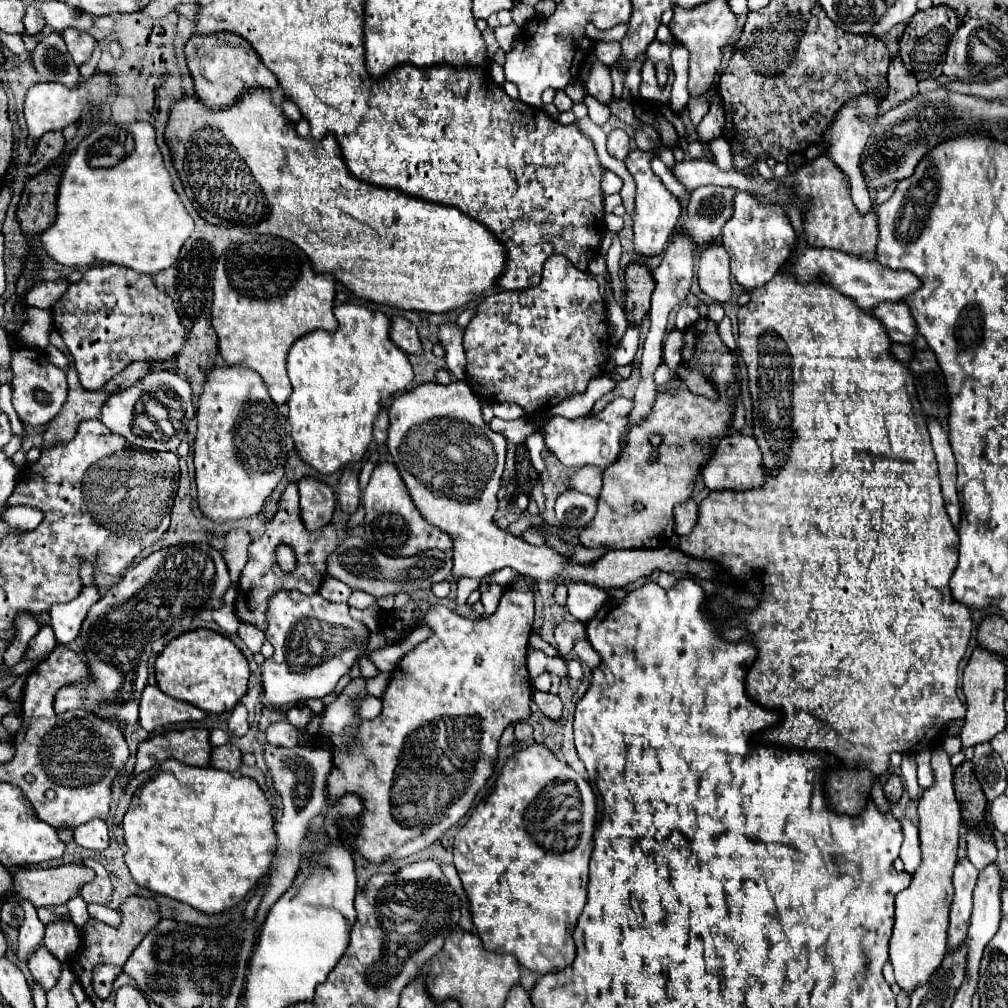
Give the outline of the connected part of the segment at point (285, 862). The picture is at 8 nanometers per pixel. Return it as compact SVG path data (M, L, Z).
M267 745L265 761L269 767L269 773L273 775L275 789L281 793L281 799L283 799L283 815L275 823L279 847L274 856L275 864L272 865L268 874L269 887L263 897L263 899L273 899L273 893L285 893L285 889L291 887L295 873L299 869L301 839L305 837L305 831L309 829L309 823L313 821L313 817L321 815L321 811L325 809L325 803L327 803L325 785L327 785L327 775L331 771L331 751L325 747L315 747L315 745L301 745L301 747L297 745L293 749Z

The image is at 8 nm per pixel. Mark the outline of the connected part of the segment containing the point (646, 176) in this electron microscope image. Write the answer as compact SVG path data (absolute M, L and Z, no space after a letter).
M633 151L629 153L629 157L625 159L625 165L629 169L629 173L633 175L635 183L637 183L637 195L635 195L635 237L633 237L633 245L635 245L635 253L641 257L655 257L661 255L667 247L669 235L675 229L677 223L677 207L681 207L679 199L675 195L671 195L665 185L661 183L661 179L653 173L651 169L651 159L657 153L643 153L643 151Z

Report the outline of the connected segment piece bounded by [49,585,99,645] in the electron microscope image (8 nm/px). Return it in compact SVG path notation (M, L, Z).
M91 585L91 587L83 587L77 599L51 607L51 611L49 611L51 627L53 627L55 639L59 643L67 645L67 643L71 643L79 635L81 623L83 623L87 611L89 611L89 607L97 599L99 599L97 585Z

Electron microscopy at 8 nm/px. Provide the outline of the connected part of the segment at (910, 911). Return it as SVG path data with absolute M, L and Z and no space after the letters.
M943 751L933 753L931 767L935 773L935 783L923 791L919 801L919 839L923 861L913 875L911 885L895 899L895 927L889 943L889 961L893 963L895 981L907 995L911 995L919 985L927 983L947 955L949 907L953 901L951 875L957 863L957 841L961 827L961 809L953 793L953 767L949 755Z

